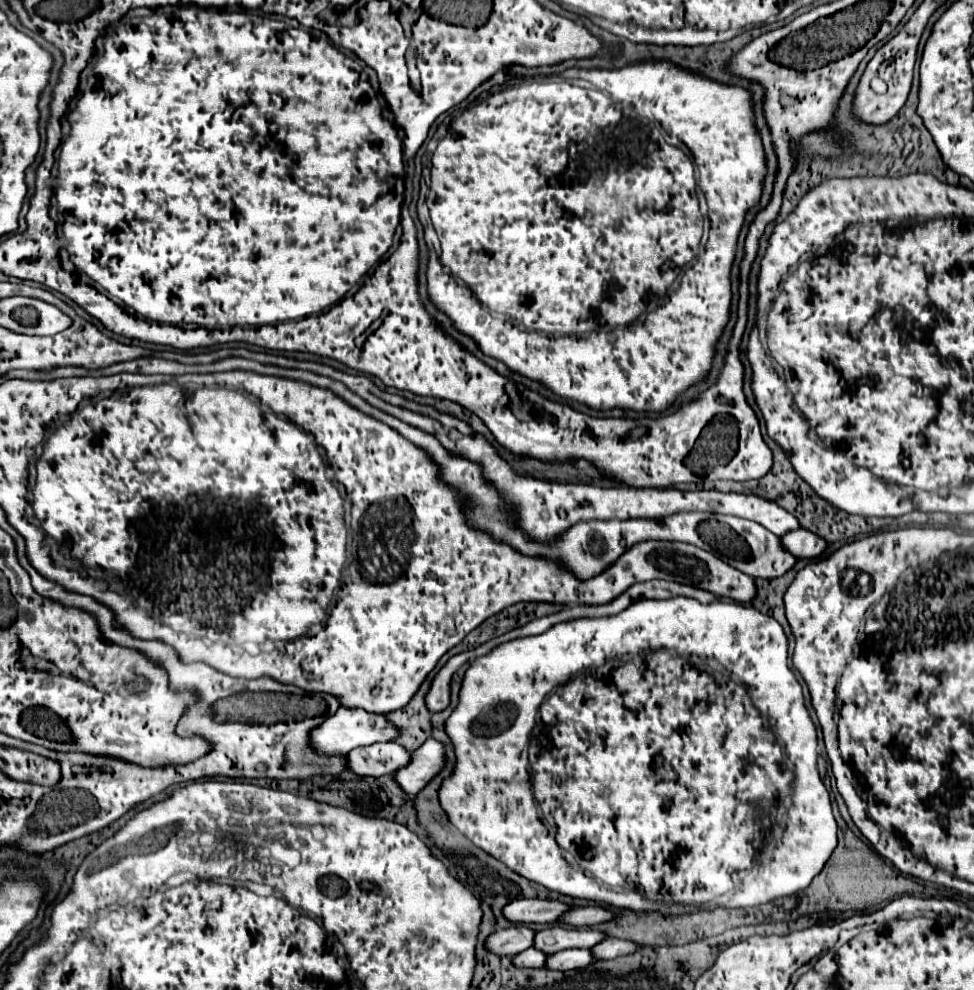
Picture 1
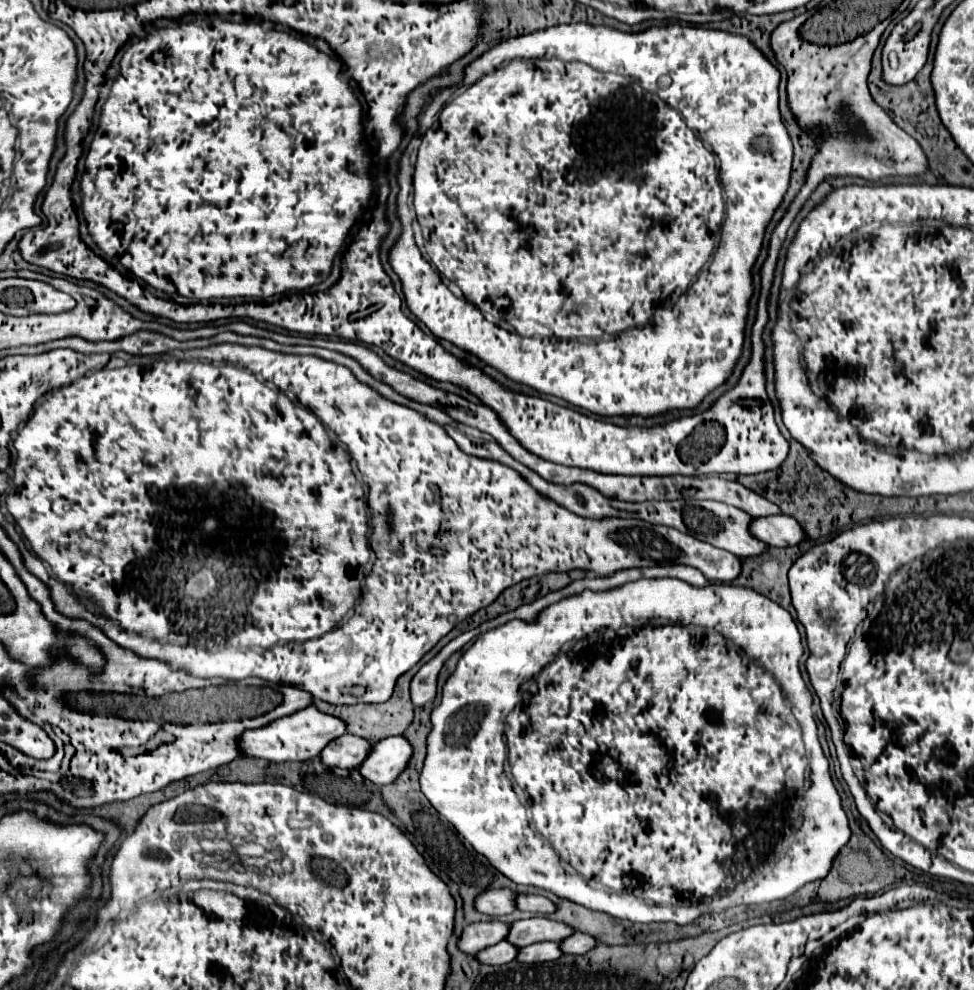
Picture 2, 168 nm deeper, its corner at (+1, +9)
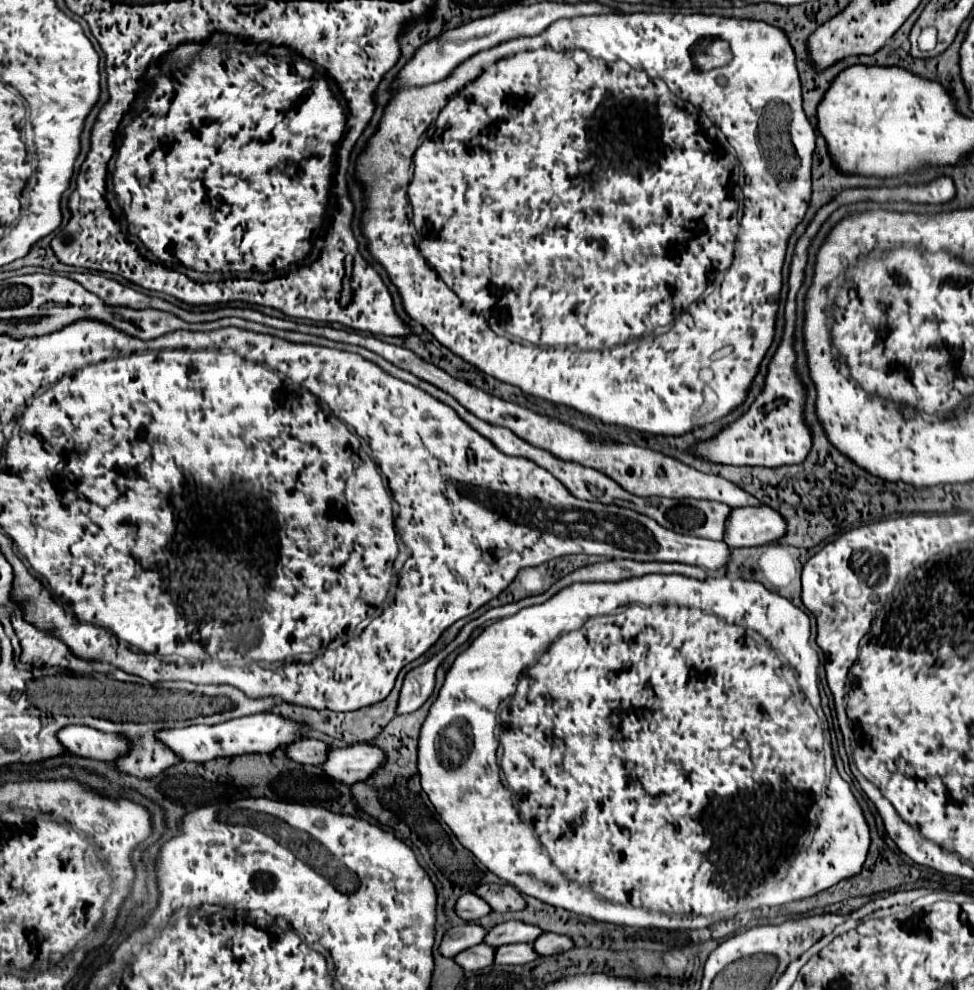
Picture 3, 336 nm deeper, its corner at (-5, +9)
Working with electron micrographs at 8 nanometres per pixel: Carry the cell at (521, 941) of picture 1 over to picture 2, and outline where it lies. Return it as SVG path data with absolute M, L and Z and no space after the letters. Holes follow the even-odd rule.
M484 921L484 923L470 923L462 929L462 935L458 939L458 949L462 953L474 955L480 949L486 949L490 945L496 945L498 941L506 939L508 925L502 921Z

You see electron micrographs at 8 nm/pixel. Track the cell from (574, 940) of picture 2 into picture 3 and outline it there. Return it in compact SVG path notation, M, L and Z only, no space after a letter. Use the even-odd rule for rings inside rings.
M544 933L542 937L538 937L534 941L534 949L540 955L556 955L556 953L564 953L574 947L576 947L576 943L570 937L564 937L558 933Z

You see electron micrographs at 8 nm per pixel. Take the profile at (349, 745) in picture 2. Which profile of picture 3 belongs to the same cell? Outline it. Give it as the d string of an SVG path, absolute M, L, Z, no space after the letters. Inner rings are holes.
M302 739L294 745L294 749L288 749L288 757L298 761L298 763L304 763L304 765L322 765L324 763L324 757L328 753L330 745L324 743L324 741L318 741L318 739Z

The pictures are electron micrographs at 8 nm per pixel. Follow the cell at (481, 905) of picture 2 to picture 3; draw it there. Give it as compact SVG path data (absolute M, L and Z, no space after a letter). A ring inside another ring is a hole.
M464 893L456 903L456 913L464 921L478 921L484 915L490 915L492 907L482 897L478 897L476 893Z

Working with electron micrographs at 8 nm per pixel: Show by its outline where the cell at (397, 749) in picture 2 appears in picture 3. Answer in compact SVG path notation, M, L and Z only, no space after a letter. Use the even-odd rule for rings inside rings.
M356 743L344 749L332 749L322 769L332 779L352 785L356 781L366 781L372 773L376 773L376 769L380 769L380 765L384 765L386 759L388 757L384 757L376 745Z

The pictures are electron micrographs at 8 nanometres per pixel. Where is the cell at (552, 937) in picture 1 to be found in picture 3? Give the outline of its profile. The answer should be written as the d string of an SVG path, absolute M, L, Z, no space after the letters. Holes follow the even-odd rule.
M506 921L496 925L488 931L484 943L500 947L500 945L512 945L512 943L532 943L536 937L540 937L544 931L536 929L534 925L522 923L522 921Z

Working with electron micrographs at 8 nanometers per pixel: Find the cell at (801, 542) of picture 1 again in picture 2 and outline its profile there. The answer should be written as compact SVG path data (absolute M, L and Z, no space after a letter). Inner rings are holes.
M768 515L750 521L750 535L770 547L790 547L806 539L802 527L794 517L788 515Z

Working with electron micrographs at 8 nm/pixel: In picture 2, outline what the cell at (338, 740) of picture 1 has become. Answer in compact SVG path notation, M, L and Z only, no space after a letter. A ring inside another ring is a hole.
M314 707L300 709L298 713L274 719L272 723L258 727L258 729L246 729L238 739L238 751L248 757L262 757L274 763L284 761L308 761L312 757L318 757L318 753L326 747L328 741L344 735L346 725L338 721L336 717L324 715Z

